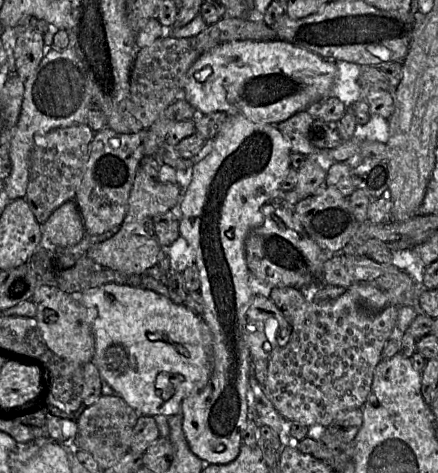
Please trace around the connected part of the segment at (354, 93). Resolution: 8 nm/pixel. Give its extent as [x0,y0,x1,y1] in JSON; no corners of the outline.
[329,61,363,107]

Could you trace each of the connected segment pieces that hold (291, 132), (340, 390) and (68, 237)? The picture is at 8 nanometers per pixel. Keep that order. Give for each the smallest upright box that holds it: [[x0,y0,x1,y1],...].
[[275,110,329,156],[263,285,399,429],[40,200,85,250]]

